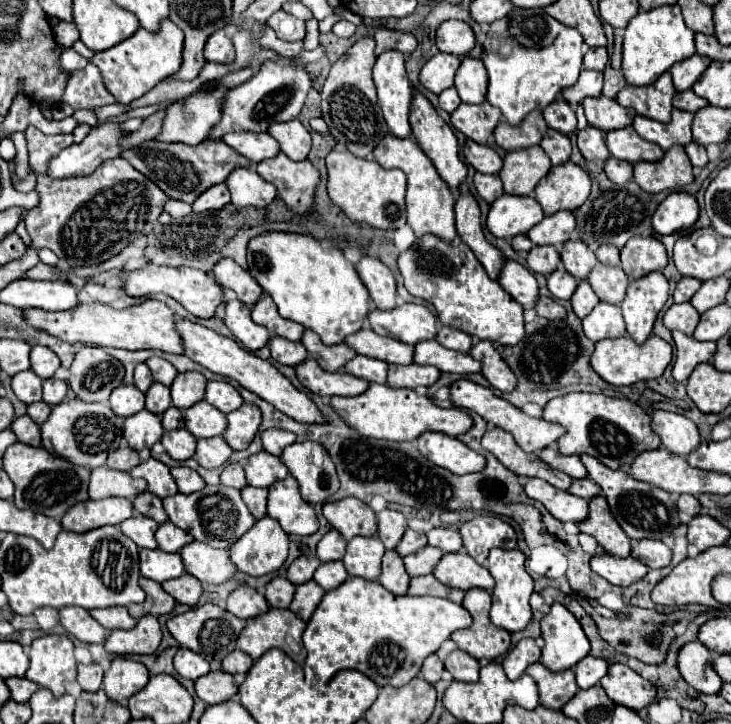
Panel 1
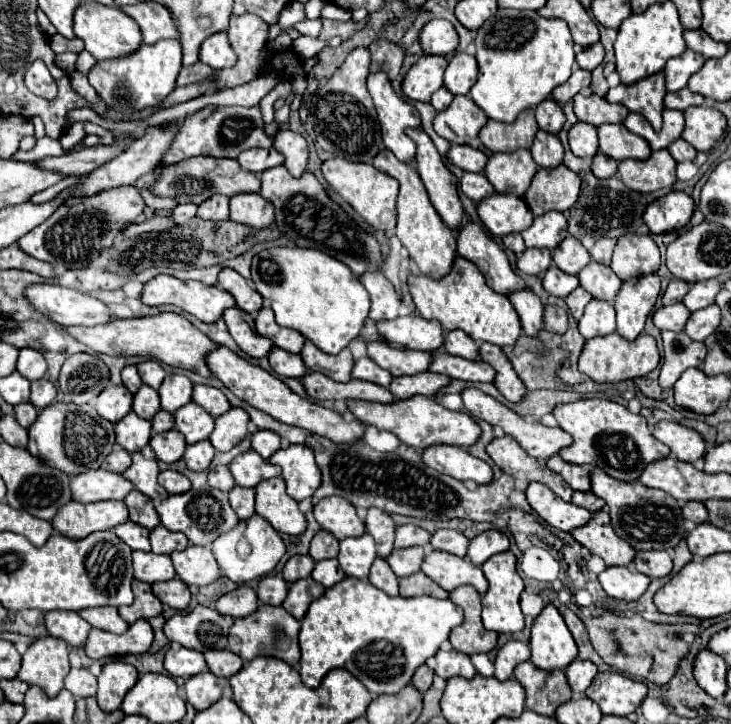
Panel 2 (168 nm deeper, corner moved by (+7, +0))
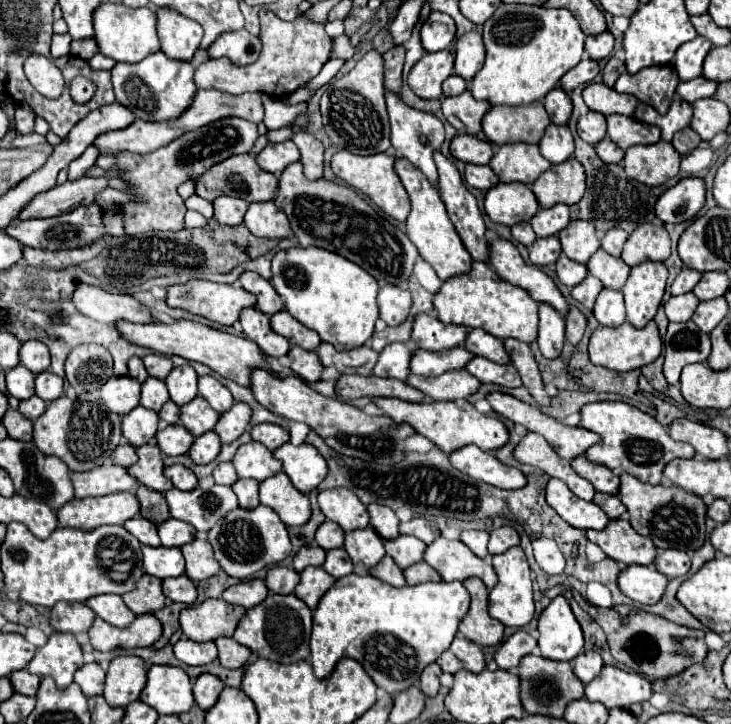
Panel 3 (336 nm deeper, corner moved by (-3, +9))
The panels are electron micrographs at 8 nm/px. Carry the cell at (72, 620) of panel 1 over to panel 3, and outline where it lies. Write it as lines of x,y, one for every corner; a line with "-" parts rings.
59,602
51,608
51,626
57,632
79,634
87,632
95,620
91,608
85,602

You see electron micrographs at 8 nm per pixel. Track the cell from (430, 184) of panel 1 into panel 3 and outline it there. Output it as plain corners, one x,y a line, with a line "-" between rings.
397,158
395,160
395,172
399,174
399,178
401,178
401,182
409,194
409,200
411,200
411,212
409,212
409,218
405,222
407,236
417,246
423,260
427,260
433,266
433,270
437,272
437,276
441,280
469,272
473,258
467,252
467,248
463,246
455,226
451,224
447,210
445,210
445,204
439,198
439,190
409,160

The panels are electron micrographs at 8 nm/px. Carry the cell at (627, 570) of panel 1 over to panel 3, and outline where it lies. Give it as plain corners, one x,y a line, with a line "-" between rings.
629,564
619,572
619,588
625,596
639,604
655,604
665,592
667,576
655,570
655,566

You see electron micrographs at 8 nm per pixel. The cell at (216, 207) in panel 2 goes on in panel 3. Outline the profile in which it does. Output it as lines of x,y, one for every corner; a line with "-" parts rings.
219,196
213,200
215,206
215,220
219,224
227,224
227,226
237,226
243,222
243,216
247,212
249,202
241,200
241,198
233,198
233,196

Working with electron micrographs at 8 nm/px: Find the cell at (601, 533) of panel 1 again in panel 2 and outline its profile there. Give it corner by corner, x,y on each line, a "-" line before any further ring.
607,511
595,513
589,525
583,525
581,529
573,529
571,535
593,555
599,555
607,567
629,565
635,559
635,549
629,547
627,541
617,537
617,533
611,527
611,519

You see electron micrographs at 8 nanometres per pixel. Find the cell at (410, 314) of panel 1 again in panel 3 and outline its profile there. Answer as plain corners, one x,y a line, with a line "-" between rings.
417,314
413,320
413,330
411,330
411,340
421,348
421,350
447,350
461,346
467,336
467,326
459,324
443,324
437,316
429,314

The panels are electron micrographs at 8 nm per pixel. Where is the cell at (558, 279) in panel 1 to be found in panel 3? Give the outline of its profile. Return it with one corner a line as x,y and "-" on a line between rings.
561,256
561,258
557,260
557,278
559,278
565,286
573,288
573,286
577,286
585,276
587,276
587,266
583,266
583,264
579,264
579,262
573,262
573,260
569,260
567,256

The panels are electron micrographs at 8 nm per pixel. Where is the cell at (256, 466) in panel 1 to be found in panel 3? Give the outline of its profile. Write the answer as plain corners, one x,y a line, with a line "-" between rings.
249,442
239,446
233,464
239,478
255,478
259,482
263,482
269,476
275,476
283,468
283,464
275,460
273,452
259,442

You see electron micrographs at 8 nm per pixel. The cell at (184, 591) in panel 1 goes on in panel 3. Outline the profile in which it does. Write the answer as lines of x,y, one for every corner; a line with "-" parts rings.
185,574
179,578
163,580
163,594
173,602
183,602
189,606
197,600
197,588

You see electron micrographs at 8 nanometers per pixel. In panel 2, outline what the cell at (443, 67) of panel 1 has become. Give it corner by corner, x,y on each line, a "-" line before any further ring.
423,55
405,75
403,93
411,101
429,103
431,95
443,87
443,73
447,61
441,55

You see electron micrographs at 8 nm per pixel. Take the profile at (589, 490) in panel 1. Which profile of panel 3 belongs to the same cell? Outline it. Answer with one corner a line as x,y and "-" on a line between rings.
597,492
595,498
593,498
593,502
599,508
603,508
609,518
621,518
621,516
625,516
627,508
623,508
623,504
621,504
621,500
617,496
607,496
603,492

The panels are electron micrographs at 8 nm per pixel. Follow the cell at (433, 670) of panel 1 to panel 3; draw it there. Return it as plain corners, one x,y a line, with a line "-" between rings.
437,662
429,664
429,666
423,670
419,686
421,686
421,690
423,690
427,696
435,696
435,694
437,694
437,690
439,690
439,676
441,676
441,668
439,668

